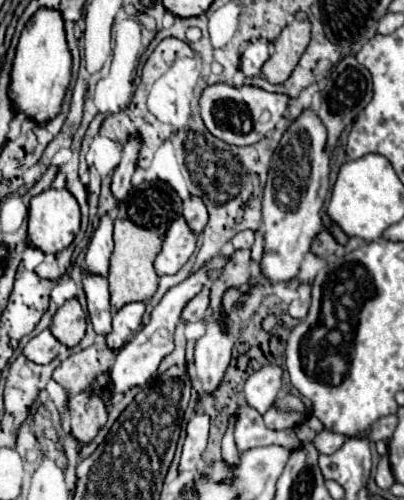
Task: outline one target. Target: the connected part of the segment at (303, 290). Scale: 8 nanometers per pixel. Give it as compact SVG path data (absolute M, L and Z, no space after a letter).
M302 283L296 291L298 291L298 297L290 303L290 315L294 319L304 319L308 315L308 307L310 307L310 285Z

